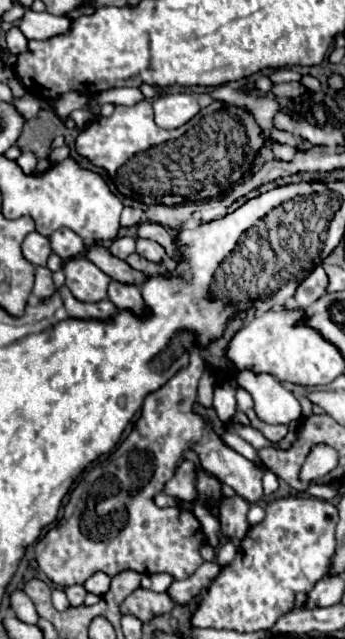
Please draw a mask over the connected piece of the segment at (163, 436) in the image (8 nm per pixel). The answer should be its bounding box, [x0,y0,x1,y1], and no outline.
[35,351,265,587]

